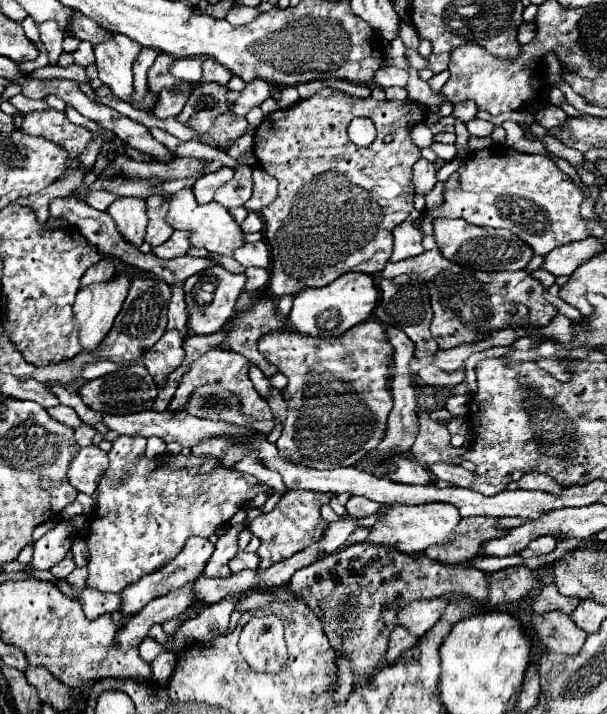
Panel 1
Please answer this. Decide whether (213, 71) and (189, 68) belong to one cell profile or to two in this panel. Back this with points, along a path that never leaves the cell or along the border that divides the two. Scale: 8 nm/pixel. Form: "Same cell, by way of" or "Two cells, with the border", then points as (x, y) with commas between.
Two cells, with the border (188, 83), (197, 83), (198, 81), (200, 81), (200, 77), (202, 77), (201, 64), (203, 61), (203, 57)

